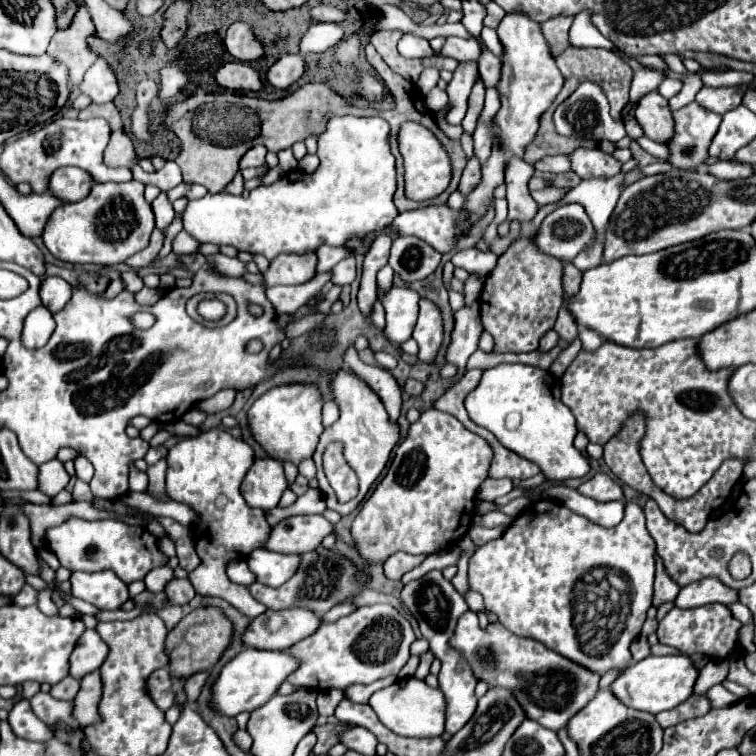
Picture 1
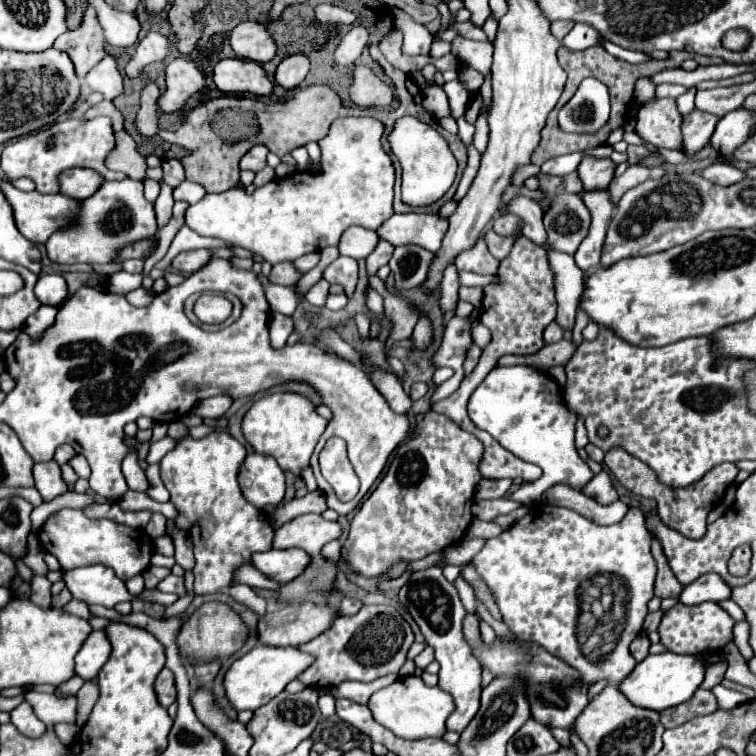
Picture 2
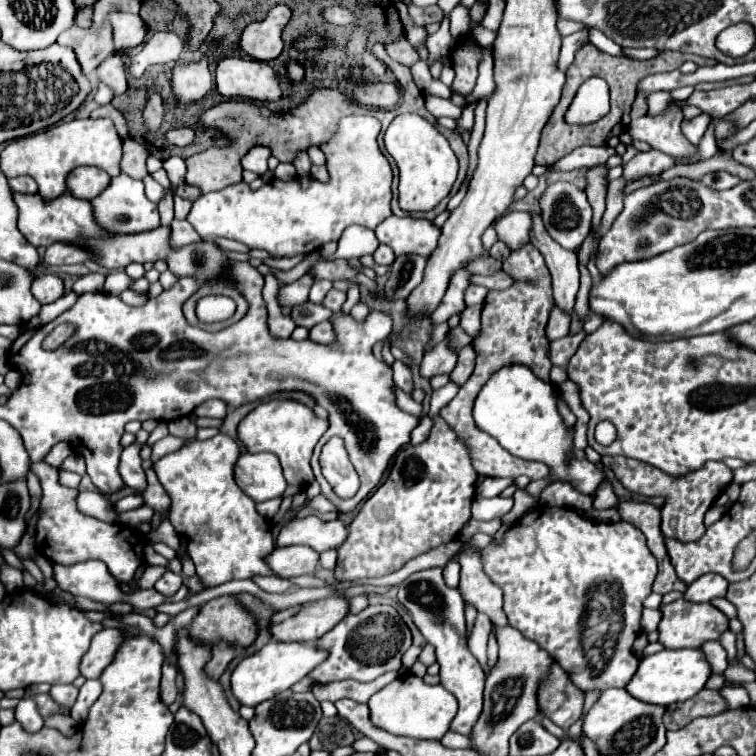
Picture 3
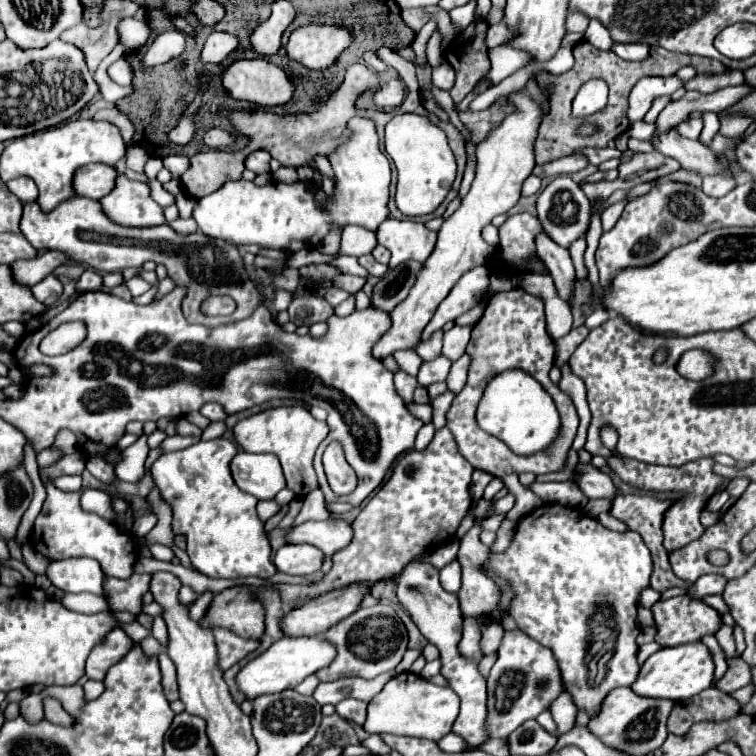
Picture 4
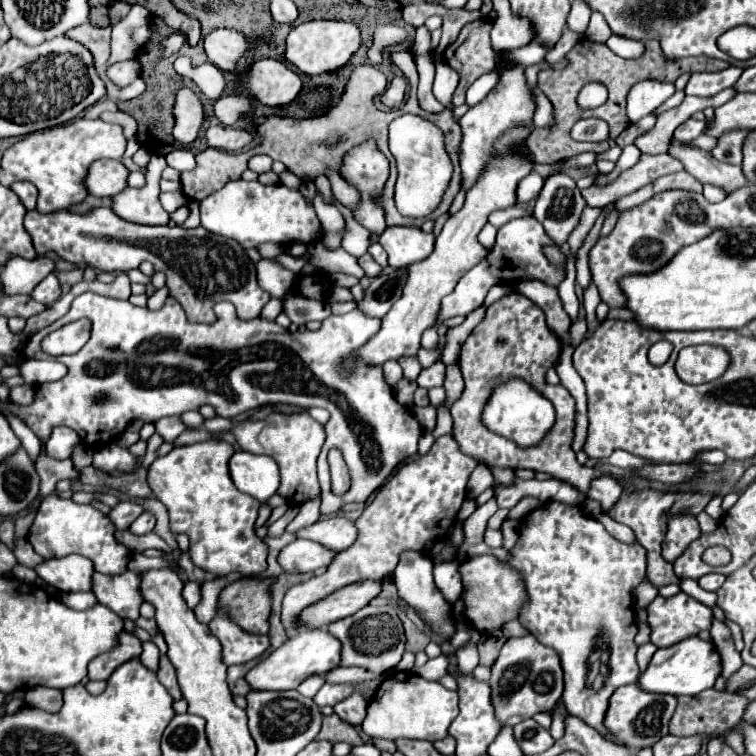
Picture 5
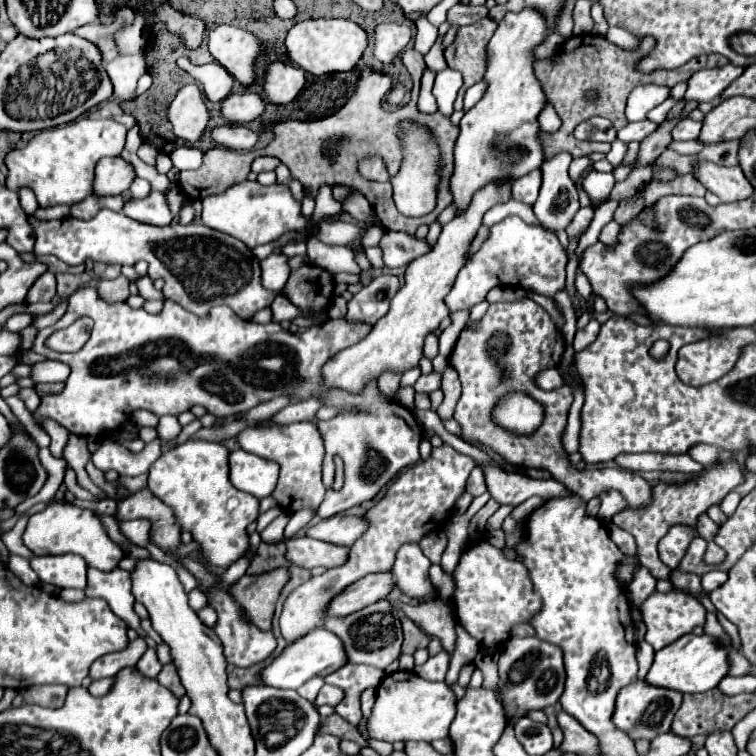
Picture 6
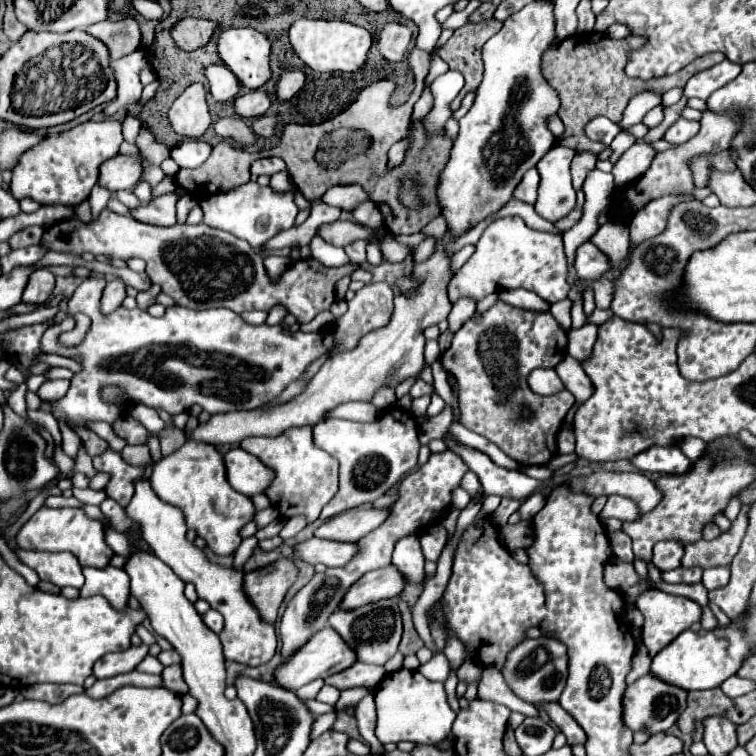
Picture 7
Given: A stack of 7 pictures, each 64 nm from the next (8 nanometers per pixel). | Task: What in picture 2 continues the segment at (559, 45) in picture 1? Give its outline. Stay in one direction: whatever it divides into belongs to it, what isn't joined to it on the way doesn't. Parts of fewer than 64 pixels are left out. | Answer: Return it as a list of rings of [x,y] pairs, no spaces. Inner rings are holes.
[[[554,20],[554,22],[550,22],[550,30],[552,30],[552,36],[556,36],[556,38],[564,38],[568,32],[570,32],[570,28],[574,26],[574,22],[572,20]]]

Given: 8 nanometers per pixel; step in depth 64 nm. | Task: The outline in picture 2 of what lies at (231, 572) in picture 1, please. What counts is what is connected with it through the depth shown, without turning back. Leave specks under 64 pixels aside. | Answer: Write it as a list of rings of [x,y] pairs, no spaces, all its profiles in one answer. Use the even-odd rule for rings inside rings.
[[[240,566],[240,570],[236,570],[234,582],[238,582],[238,584],[248,584],[248,586],[252,586],[252,588],[254,588],[254,586],[262,586],[262,588],[268,588],[268,590],[276,590],[276,588],[282,586],[282,584],[266,578],[264,574],[260,574],[260,572],[258,572],[256,568],[252,568],[252,566]]]

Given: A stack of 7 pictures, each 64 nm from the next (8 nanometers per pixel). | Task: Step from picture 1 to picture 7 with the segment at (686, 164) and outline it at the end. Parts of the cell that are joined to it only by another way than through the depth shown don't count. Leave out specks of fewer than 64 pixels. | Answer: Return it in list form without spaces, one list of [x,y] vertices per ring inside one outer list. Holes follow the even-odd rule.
[[[680,118],[676,120],[668,130],[666,134],[662,136],[664,140],[672,142],[672,144],[684,144],[688,142],[690,138],[696,136],[696,130],[700,128],[700,122],[692,122],[692,120],[686,120],[686,118]]]

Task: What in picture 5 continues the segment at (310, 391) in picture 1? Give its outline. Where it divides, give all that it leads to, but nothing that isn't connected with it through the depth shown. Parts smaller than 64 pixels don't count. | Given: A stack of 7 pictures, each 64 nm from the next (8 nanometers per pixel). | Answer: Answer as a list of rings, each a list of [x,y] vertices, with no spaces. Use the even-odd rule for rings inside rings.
[[[272,412],[264,420],[246,420],[236,426],[233,425],[233,428],[232,425],[229,419],[221,416],[206,419],[204,422],[204,427],[213,434],[232,432],[240,448],[246,452],[262,454],[262,444],[264,444],[264,454],[274,454],[276,462],[280,464],[282,484],[278,488],[278,494],[282,494],[292,506],[300,506],[302,502],[320,494],[320,486],[316,478],[316,458],[320,454],[326,434],[324,434],[324,426],[312,420],[308,412],[294,412],[294,414]],[[270,440],[274,442],[274,450],[270,448]],[[266,442],[268,442],[268,450],[266,450]]]

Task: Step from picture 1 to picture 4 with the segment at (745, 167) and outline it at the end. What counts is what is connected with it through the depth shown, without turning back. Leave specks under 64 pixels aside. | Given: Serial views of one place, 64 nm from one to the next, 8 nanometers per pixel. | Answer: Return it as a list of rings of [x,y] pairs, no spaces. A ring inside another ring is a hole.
[[[730,174],[704,176],[704,182],[702,182],[702,190],[704,190],[708,196],[714,196],[714,198],[728,194],[734,186],[736,186],[736,180],[734,180]]]

